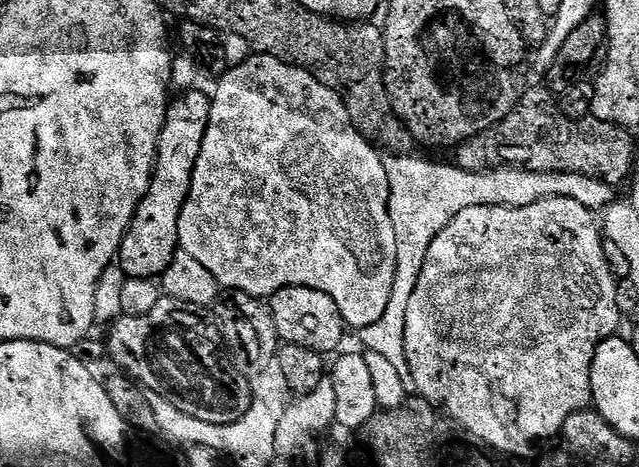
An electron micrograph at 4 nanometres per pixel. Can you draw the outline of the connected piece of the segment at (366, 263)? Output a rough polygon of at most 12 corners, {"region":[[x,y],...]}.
{"region":[[272,55],[218,76],[179,246],[220,288],[397,269],[384,156]]}

